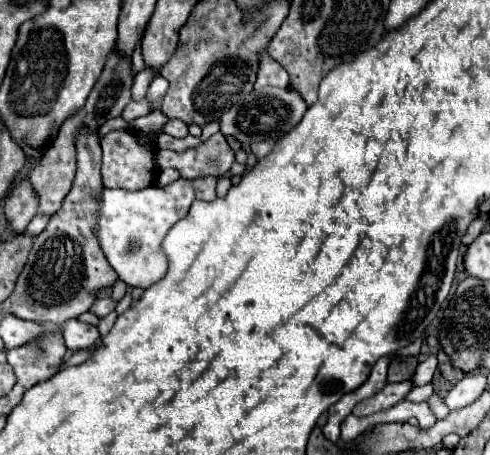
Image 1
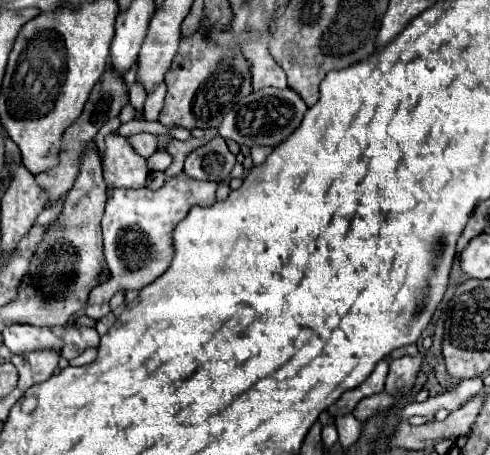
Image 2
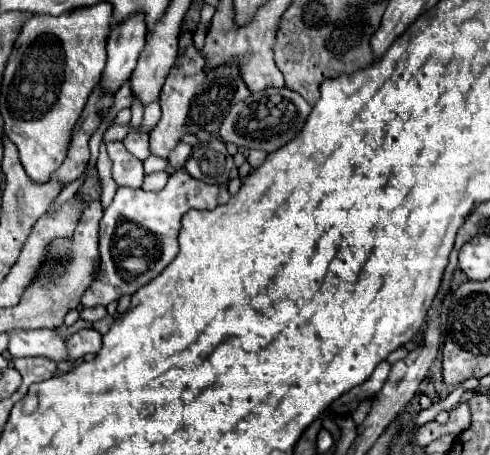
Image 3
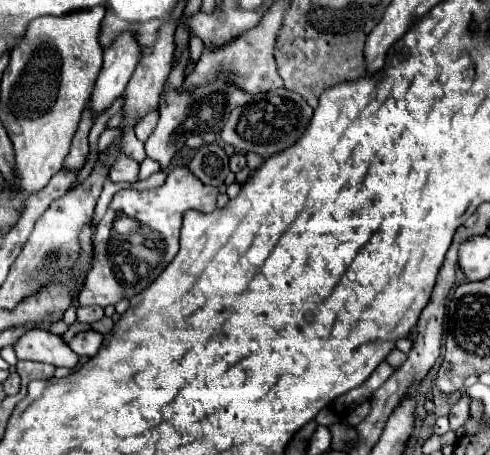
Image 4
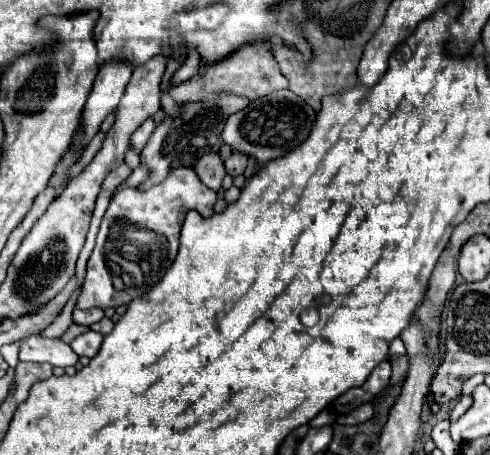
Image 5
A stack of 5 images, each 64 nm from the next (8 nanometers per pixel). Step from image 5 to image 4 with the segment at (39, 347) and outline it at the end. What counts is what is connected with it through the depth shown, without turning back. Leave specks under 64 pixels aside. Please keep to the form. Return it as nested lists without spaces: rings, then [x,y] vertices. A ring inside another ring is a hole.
[[[40,328],[22,334],[20,340],[14,344],[14,352],[20,360],[38,360],[66,368],[74,368],[78,364],[76,354],[68,348],[62,336]]]

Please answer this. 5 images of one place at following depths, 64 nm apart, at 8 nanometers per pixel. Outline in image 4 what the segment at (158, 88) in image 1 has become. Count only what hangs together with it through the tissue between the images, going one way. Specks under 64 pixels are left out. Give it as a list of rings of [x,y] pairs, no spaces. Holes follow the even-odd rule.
[[[150,110],[150,112],[136,124],[136,136],[138,136],[140,140],[146,140],[146,138],[152,134],[152,130],[156,128],[158,118],[160,118],[158,110]]]

